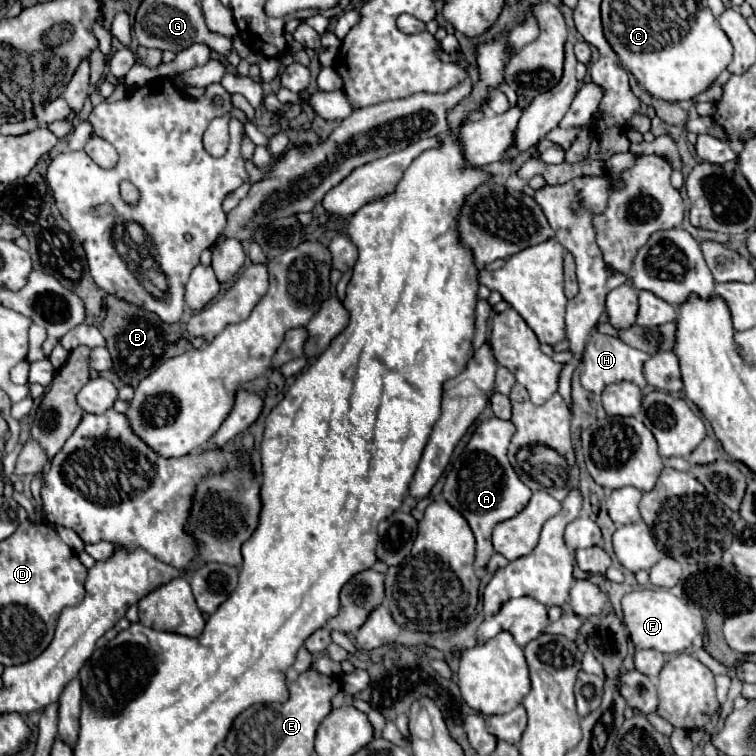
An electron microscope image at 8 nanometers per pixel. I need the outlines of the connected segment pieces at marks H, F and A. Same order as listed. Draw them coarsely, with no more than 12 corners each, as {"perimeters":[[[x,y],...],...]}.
{"perimeters":[[[592,331],[582,385],[600,395],[616,381],[646,387],[648,353]],[[666,589],[622,599],[636,649],[682,653],[698,635]],[[480,423],[442,495],[476,537],[476,569],[494,555],[492,529],[532,491],[508,461],[516,433]]]}

